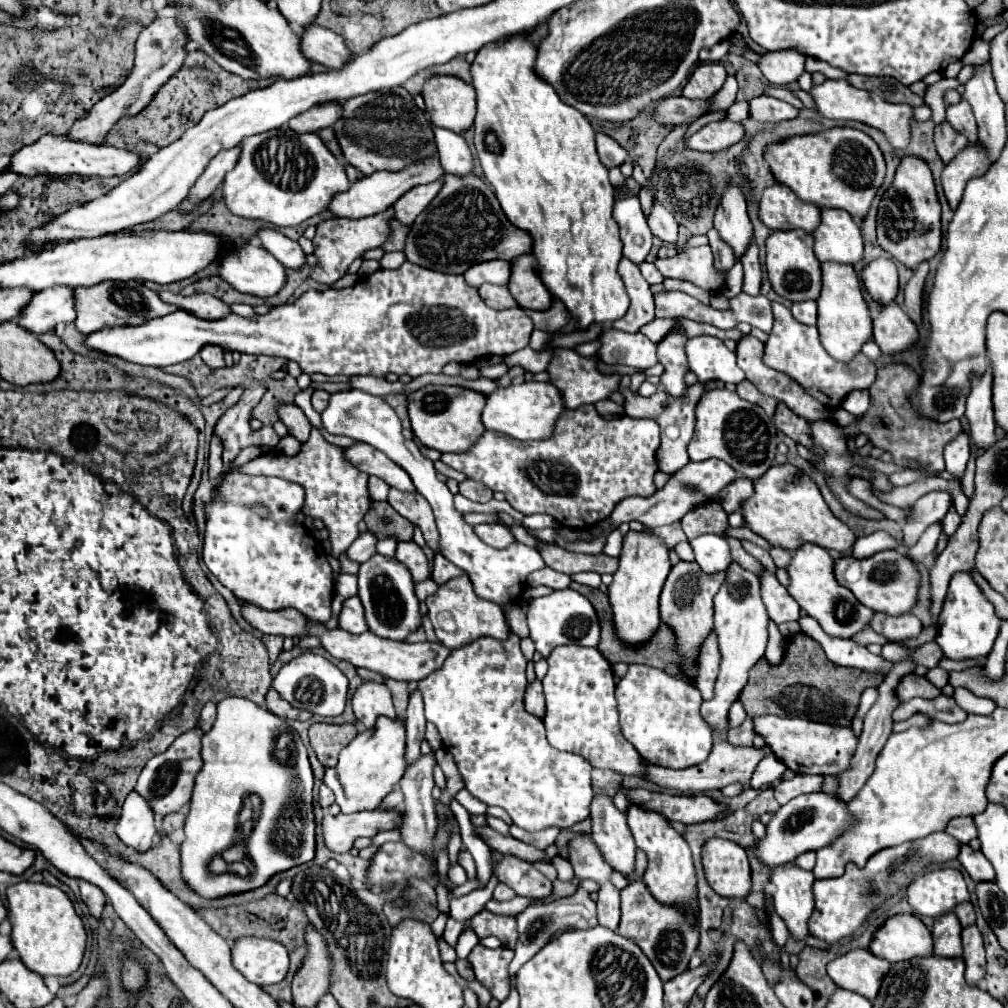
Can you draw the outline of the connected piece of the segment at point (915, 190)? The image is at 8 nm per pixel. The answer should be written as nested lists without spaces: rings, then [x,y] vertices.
[[[902,158],[894,182],[886,190],[878,206],[878,244],[898,262],[916,268],[920,262],[930,260],[940,252],[940,202],[934,188],[934,178],[922,158]]]

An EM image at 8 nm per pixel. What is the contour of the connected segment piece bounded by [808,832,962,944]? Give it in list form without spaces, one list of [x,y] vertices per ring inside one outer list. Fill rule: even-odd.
[[[936,832],[930,834],[918,842],[904,842],[900,846],[892,846],[886,850],[880,850],[874,854],[864,868],[848,866],[846,874],[842,878],[828,878],[828,880],[816,880],[814,882],[814,900],[816,908],[810,916],[810,934],[826,940],[826,942],[838,942],[840,938],[846,938],[854,934],[866,918],[892,894],[900,892],[908,886],[914,874],[924,870],[926,866],[934,862],[948,862],[958,856],[958,850],[962,848],[962,842],[952,838],[950,834]]]

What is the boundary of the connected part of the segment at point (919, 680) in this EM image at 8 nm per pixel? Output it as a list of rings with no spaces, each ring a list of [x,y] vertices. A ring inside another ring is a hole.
[[[904,676],[896,688],[896,696],[900,702],[908,702],[912,698],[936,698],[940,690],[924,676]]]

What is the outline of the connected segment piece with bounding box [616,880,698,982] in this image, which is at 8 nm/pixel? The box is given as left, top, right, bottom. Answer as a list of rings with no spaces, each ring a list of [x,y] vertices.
[[[642,880],[630,882],[620,894],[622,894],[622,920],[616,932],[642,948],[648,960],[656,966],[656,972],[662,978],[662,982],[668,982],[670,978],[686,972],[690,956],[698,948],[698,930],[686,920],[686,916],[682,916],[680,910],[658,904],[654,896],[650,896]]]

